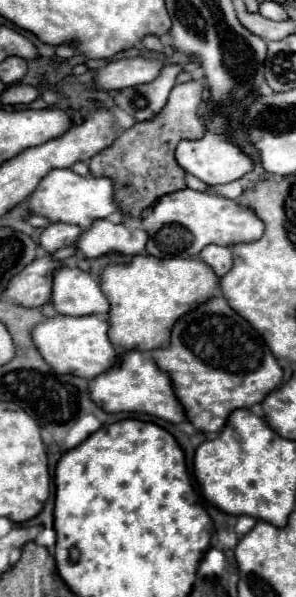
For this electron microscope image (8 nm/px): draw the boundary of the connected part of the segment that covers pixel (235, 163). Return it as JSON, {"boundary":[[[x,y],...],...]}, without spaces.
{"boundary":[[[211,114],[207,118],[207,130],[201,140],[181,140],[175,150],[177,164],[191,176],[199,178],[205,184],[225,184],[241,178],[243,174],[253,170],[253,162],[249,156],[245,156],[237,146],[233,146],[225,132],[227,120],[219,114]]]}

